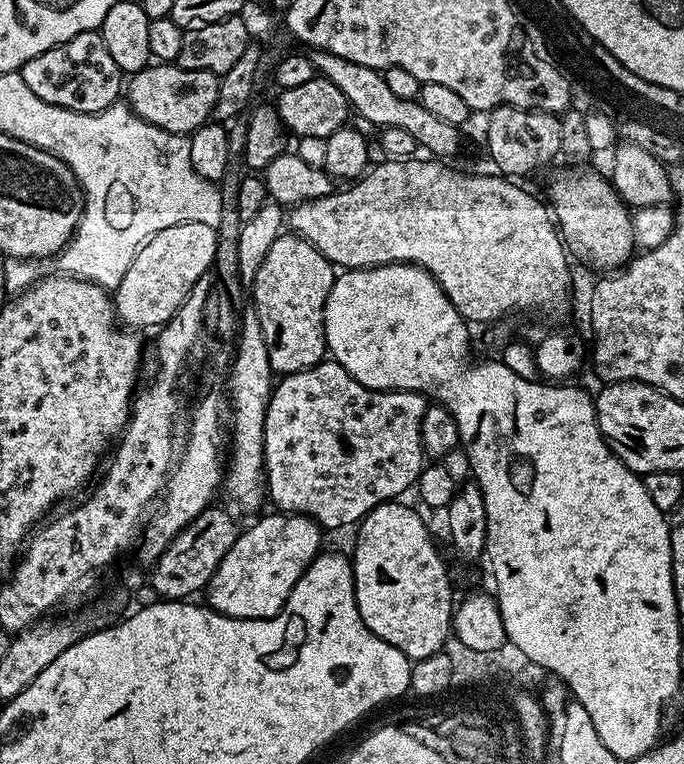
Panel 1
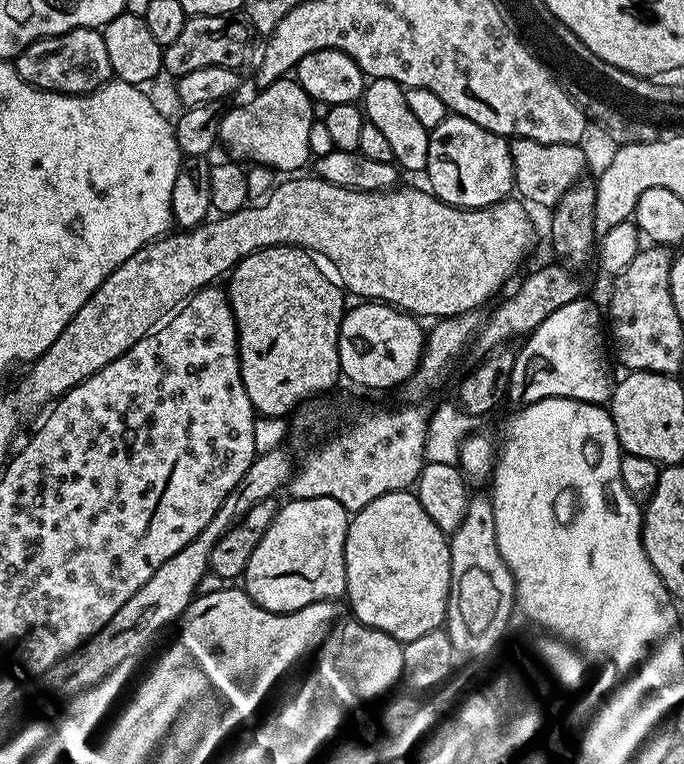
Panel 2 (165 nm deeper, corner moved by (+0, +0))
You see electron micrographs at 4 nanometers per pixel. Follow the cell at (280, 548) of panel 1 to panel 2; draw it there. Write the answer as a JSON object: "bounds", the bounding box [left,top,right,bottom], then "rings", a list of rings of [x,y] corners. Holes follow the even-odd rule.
{"bounds":[242,498,350,612],"rings":[[[306,498],[305,500],[289,499],[288,504],[279,505],[274,522],[270,522],[270,530],[262,534],[262,542],[254,546],[254,554],[250,554],[250,562],[246,562],[246,570],[242,577],[242,587],[248,593],[248,597],[267,612],[297,612],[302,610],[302,606],[310,606],[314,602],[323,600],[339,601],[347,593],[346,586],[346,558],[344,557],[344,547],[346,546],[346,534],[348,533],[348,522],[350,513],[342,506],[342,502],[334,502],[334,498]]]}

